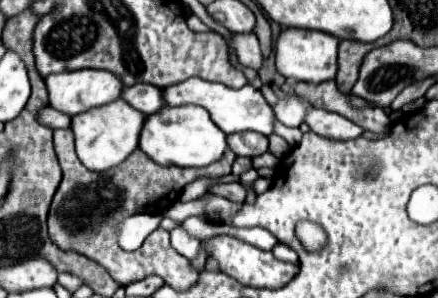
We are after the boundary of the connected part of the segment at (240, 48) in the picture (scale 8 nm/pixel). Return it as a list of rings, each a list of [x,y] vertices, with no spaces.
[[[231,34],[231,48],[239,60],[241,66],[259,70],[263,64],[263,56],[259,50],[259,42],[257,36],[251,34]]]

